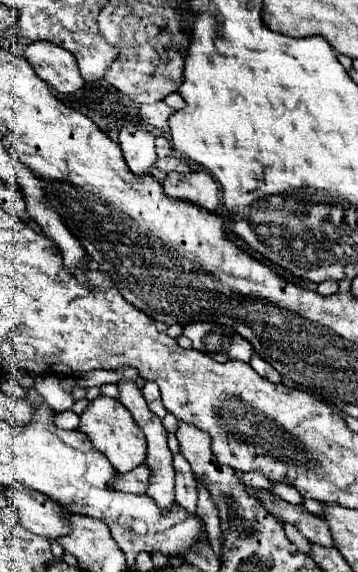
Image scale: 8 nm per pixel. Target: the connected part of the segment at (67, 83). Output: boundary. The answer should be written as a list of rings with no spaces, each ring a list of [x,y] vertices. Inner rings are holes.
[[[33,42],[25,46],[25,58],[33,66],[35,74],[59,94],[71,94],[83,86],[77,60],[61,46],[51,42]]]

